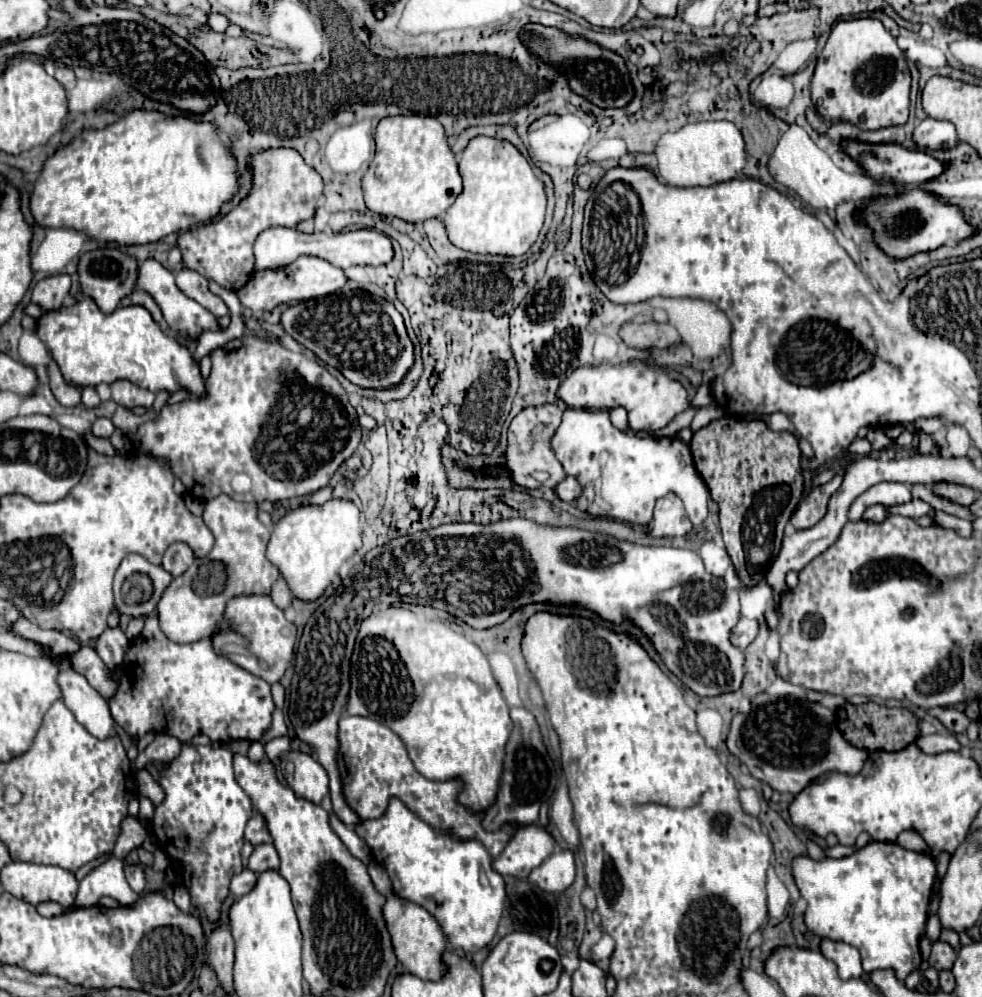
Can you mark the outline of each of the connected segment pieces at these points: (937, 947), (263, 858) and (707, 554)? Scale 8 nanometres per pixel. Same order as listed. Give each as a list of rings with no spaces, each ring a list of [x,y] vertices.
[[[937,940],[935,944],[933,944],[933,948],[931,948],[931,956],[929,956],[929,960],[927,962],[923,962],[923,970],[927,968],[927,966],[933,966],[935,970],[951,970],[951,964],[955,962],[955,952],[953,952],[953,948],[947,944],[947,942],[941,942],[941,940]]]
[[[259,844],[259,846],[255,846],[247,868],[253,870],[255,874],[267,872],[267,870],[277,870],[279,868],[279,856],[275,852],[275,846],[273,844]]]
[[[705,542],[705,544],[701,546],[699,554],[701,554],[703,564],[705,564],[705,568],[707,568],[709,574],[719,576],[719,578],[725,576],[727,568],[729,568],[729,564],[731,564],[725,546],[721,546],[721,544],[717,544],[717,542]]]

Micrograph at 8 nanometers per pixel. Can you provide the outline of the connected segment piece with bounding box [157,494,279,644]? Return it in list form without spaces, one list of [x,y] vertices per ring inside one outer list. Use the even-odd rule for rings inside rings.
[[[227,494],[205,502],[203,520],[215,536],[215,546],[205,558],[197,558],[187,572],[173,578],[157,604],[159,626],[169,640],[189,644],[211,638],[211,632],[219,628],[223,604],[227,604],[231,596],[271,592],[271,584],[279,578],[279,570],[265,558],[271,530],[259,522],[257,514],[257,502],[237,502]]]

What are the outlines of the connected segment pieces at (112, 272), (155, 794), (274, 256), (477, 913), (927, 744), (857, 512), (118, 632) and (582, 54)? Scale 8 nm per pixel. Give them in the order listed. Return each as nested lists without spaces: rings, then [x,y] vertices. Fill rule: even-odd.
[[[97,248],[97,250],[85,252],[79,260],[81,290],[83,290],[83,294],[87,294],[89,298],[93,298],[97,302],[101,312],[111,314],[119,306],[119,302],[135,290],[137,268],[139,268],[137,260],[129,254],[123,254],[117,248]]]
[[[147,770],[137,772],[135,780],[137,780],[137,790],[141,796],[147,796],[155,804],[163,802],[163,790],[159,788],[159,784],[155,784],[155,780],[151,778],[151,774]]]
[[[267,228],[255,240],[255,270],[281,270],[299,256],[319,256],[339,268],[349,266],[381,266],[393,260],[393,246],[391,238],[375,232],[375,230],[353,230],[353,232],[339,232],[333,236],[327,234],[303,234],[295,228]]]
[[[391,800],[387,812],[381,818],[361,822],[359,826],[355,826],[355,832],[369,844],[373,860],[387,870],[395,894],[431,912],[431,916],[435,916],[435,920],[441,924],[451,948],[461,948],[463,952],[477,952],[493,940],[505,904],[505,882],[491,868],[491,854],[479,840],[451,840],[449,834],[433,830],[429,824],[419,820],[401,800]]]
[[[933,734],[933,736],[919,736],[915,740],[921,752],[925,754],[937,754],[945,750],[959,750],[959,740],[947,740],[947,734]]]
[[[881,482],[871,486],[867,492],[863,492],[849,508],[849,520],[859,522],[863,512],[873,506],[873,504],[883,504],[883,506],[895,506],[895,504],[905,504],[911,500],[911,490],[907,484],[899,482]]]
[[[107,628],[107,632],[97,638],[97,654],[111,670],[123,662],[127,648],[129,640],[121,628]]]
[[[527,24],[521,30],[521,40],[531,52],[547,60],[547,64],[555,64],[557,68],[561,68],[563,74],[569,78],[571,90],[585,96],[593,104],[601,108],[623,108],[631,102],[633,88],[629,82],[629,72],[625,60],[615,52],[605,50],[583,38],[571,38],[557,28],[545,28],[541,24]]]

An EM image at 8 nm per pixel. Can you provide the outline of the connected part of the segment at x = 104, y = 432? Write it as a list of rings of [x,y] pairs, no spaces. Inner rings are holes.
[[[97,418],[97,420],[93,422],[93,426],[91,426],[93,436],[101,436],[101,438],[109,438],[109,436],[113,434],[113,430],[115,430],[115,426],[113,426],[113,422],[107,420],[107,418]]]

